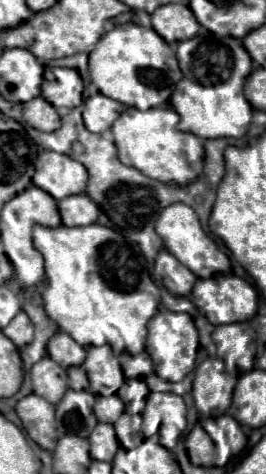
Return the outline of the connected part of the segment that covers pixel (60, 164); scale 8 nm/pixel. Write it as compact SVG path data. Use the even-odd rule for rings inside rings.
M44 150L38 154L36 174L32 182L56 200L62 200L66 196L82 194L86 190L88 172L80 162L72 160L66 154Z

